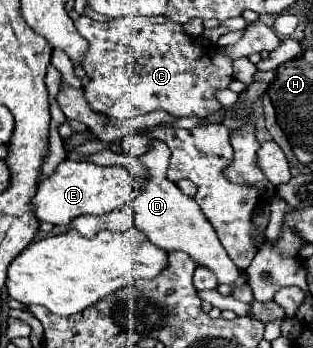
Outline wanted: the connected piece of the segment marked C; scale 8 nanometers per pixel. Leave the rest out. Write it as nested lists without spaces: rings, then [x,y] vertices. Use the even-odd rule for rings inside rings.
[[[79,16],[75,26],[89,42],[87,60],[83,62],[89,78],[85,86],[87,104],[95,112],[115,120],[129,120],[157,110],[177,118],[207,118],[211,112],[223,108],[215,94],[231,84],[231,64],[237,58],[263,50],[271,52],[279,46],[277,34],[261,22],[250,23],[245,28],[245,36],[227,48],[197,44],[181,24],[171,22],[167,16],[109,22],[95,22],[87,16]]]

